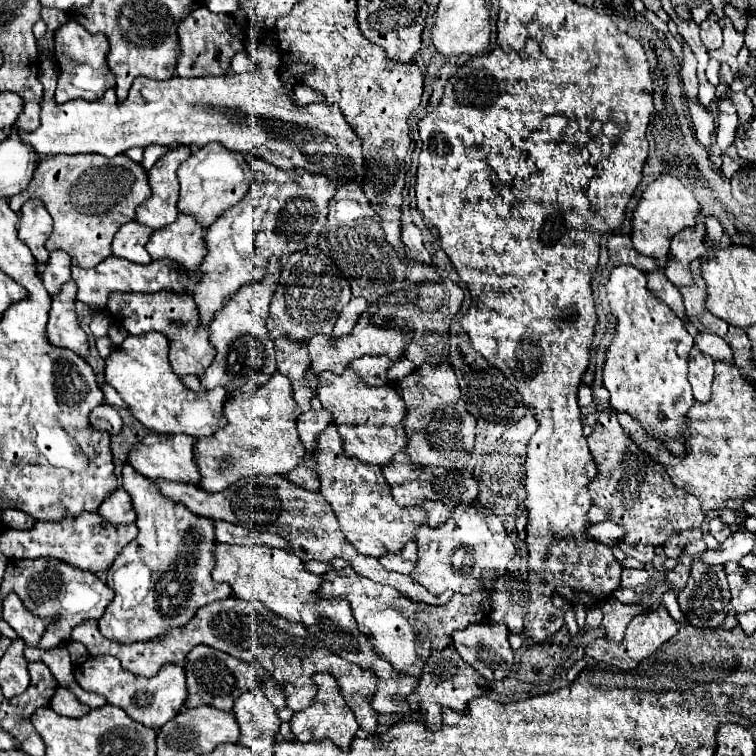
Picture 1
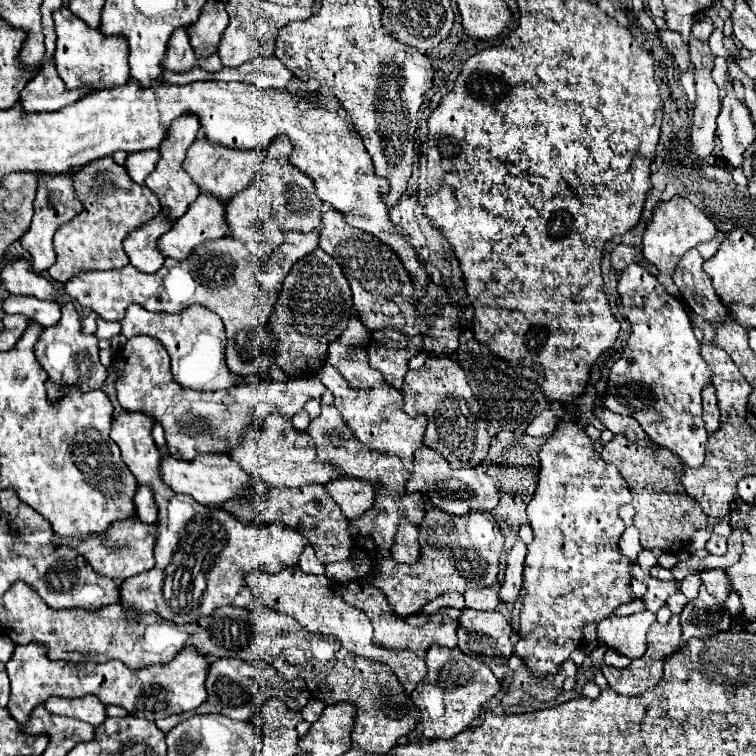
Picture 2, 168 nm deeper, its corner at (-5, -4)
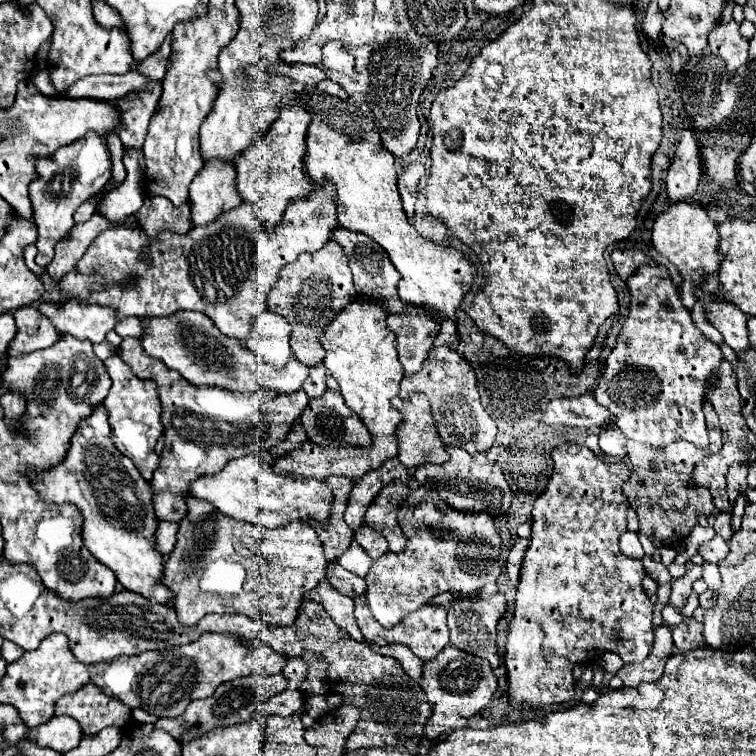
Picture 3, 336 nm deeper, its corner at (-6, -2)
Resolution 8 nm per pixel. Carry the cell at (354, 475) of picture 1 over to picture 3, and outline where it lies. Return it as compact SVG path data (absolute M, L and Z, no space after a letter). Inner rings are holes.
M326 391L322 397L318 399L310 399L308 407L302 413L302 425L308 433L308 439L320 447L332 447L332 445L344 445L344 447L368 447L372 445L372 437L366 429L366 425L362 423L362 419L348 409L348 405L344 403L344 397L340 391Z

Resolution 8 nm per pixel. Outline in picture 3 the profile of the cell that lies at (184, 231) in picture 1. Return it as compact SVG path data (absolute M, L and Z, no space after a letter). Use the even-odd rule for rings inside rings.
M208 161L202 171L190 183L190 207L192 225L204 227L218 219L224 211L230 211L242 203L238 191L234 189L236 171L232 163Z

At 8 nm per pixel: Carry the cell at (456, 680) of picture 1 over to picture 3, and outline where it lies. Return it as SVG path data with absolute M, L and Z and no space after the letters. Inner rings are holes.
M446 645L432 661L424 663L424 675L422 675L420 687L424 689L432 705L432 715L428 723L424 725L426 737L438 739L442 733L454 729L456 719L460 717L468 719L480 713L482 709L486 709L492 695L496 693L496 677L488 661L468 655L466 651L460 651L458 647Z

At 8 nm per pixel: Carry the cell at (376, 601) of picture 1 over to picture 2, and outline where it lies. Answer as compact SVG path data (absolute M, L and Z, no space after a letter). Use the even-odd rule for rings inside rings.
M351 581L351 583L341 585L341 595L349 605L355 605L357 609L361 609L369 617L369 621L375 629L375 643L379 647L385 647L385 649L391 649L391 651L409 649L417 657L425 657L427 649L433 643L439 643L443 647L455 647L457 645L457 619L461 615L461 610L448 607L442 608L439 613L431 613L431 615L415 613L407 619L397 619L397 617L389 615L391 611L387 609L387 601L379 593L379 589L373 589L367 581Z

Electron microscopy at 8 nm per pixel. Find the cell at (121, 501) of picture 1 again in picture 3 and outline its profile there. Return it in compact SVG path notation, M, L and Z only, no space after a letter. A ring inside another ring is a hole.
M134 337L122 341L118 355L140 379L152 379L158 385L166 445L160 457L160 467L150 479L150 487L154 493L154 513L164 521L180 521L186 515L184 495L188 495L188 481L194 481L200 475L218 473L230 459L262 451L266 453L288 435L310 401L302 389L290 395L280 395L264 389L238 393L224 387L192 387L178 371L168 371L160 359L152 359Z

